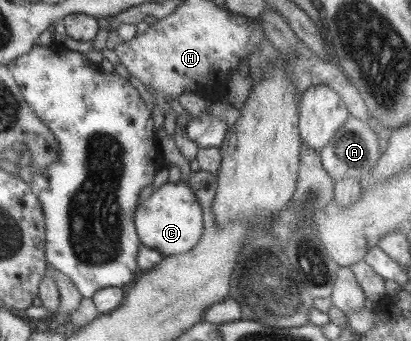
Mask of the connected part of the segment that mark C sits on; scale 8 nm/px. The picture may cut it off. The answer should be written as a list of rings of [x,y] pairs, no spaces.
[[[166,182],[146,199],[142,199],[133,212],[133,223],[140,245],[157,250],[162,256],[189,251],[201,237],[201,208],[187,184]]]

